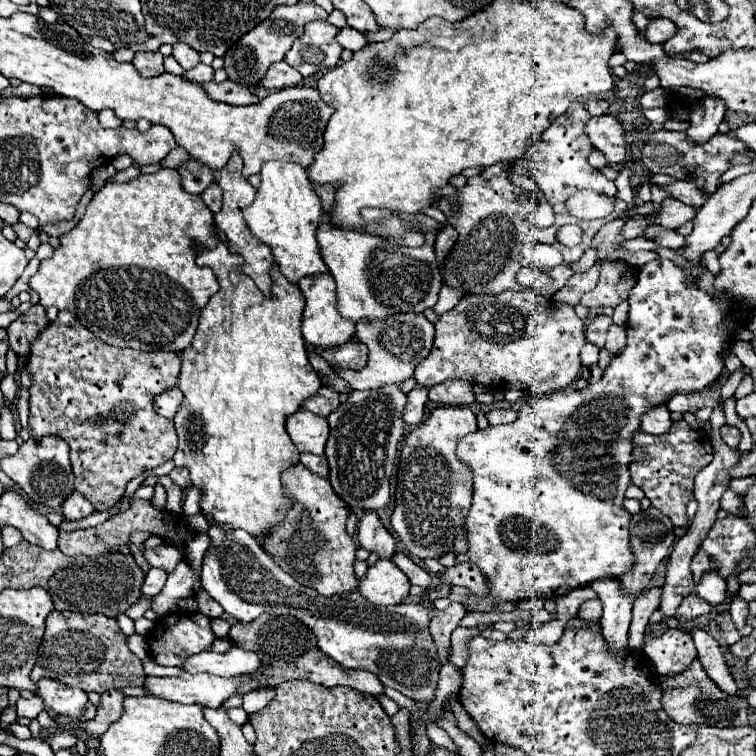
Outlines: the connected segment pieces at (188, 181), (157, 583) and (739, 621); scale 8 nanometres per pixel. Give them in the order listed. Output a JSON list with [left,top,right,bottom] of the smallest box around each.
[[177,157,215,195],[143,569,169,597],[729,593,749,629]]

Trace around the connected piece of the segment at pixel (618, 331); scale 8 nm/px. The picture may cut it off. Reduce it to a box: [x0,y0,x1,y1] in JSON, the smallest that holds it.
[605,325,627,355]

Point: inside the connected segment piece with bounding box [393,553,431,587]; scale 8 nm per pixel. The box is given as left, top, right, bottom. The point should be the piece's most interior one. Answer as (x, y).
(417, 576)

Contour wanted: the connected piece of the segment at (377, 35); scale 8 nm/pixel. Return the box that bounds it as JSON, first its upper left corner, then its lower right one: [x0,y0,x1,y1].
[363,28,396,43]

